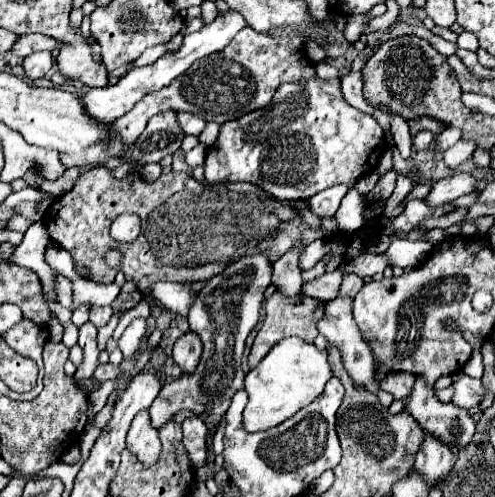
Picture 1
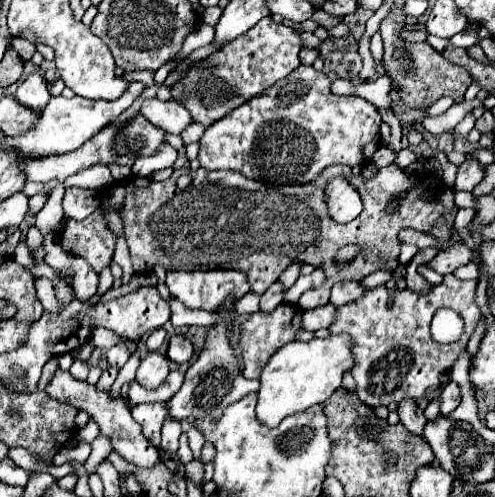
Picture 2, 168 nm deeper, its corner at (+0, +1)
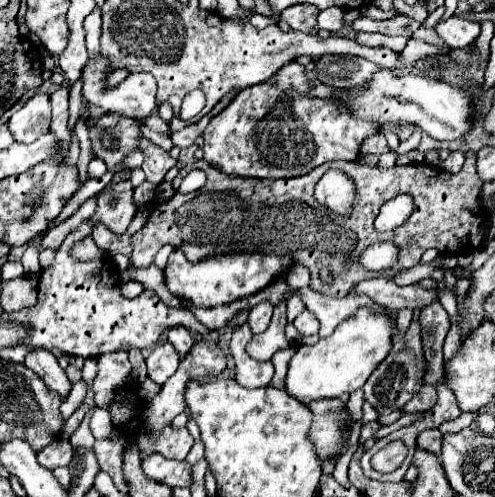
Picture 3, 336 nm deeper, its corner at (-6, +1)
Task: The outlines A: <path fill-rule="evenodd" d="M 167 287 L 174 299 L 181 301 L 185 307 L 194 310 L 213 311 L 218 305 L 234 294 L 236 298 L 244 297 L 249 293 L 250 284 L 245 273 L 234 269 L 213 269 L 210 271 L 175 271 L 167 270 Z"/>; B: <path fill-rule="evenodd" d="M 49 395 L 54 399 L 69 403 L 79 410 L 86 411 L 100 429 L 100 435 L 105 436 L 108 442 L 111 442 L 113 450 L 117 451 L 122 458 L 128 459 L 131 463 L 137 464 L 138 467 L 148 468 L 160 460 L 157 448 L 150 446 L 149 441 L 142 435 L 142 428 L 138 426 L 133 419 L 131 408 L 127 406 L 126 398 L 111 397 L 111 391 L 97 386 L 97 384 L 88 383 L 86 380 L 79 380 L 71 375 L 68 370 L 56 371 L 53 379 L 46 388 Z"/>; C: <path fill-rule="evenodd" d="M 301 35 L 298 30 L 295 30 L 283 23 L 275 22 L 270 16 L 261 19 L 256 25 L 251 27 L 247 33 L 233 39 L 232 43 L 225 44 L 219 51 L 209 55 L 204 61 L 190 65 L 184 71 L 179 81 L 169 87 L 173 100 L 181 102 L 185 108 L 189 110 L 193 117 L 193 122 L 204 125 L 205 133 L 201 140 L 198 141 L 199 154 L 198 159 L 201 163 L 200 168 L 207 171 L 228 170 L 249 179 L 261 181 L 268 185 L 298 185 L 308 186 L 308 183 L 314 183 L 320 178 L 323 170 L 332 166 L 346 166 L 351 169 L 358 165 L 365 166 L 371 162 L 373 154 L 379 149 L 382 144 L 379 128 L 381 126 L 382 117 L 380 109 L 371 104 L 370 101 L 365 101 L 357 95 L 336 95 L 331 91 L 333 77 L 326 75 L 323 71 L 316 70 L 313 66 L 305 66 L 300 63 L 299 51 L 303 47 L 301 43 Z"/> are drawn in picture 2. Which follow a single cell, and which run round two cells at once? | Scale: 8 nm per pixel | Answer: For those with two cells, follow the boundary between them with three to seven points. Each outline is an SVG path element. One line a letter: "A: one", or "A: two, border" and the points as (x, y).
A: one
B: one
C: two, border (301, 65), (274, 82), (256, 97), (243, 102), (223, 118), (219, 118), (206, 128)

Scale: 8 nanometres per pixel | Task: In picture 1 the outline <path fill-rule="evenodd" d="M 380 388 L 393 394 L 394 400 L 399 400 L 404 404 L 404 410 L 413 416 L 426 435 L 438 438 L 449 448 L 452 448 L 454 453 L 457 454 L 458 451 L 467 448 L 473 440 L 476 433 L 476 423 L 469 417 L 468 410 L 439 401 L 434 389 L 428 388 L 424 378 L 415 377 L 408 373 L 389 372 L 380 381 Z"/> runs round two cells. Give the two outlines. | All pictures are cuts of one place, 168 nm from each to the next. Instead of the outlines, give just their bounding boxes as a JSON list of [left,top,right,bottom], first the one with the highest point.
[[380,372,416,404],[404,377,476,454]]

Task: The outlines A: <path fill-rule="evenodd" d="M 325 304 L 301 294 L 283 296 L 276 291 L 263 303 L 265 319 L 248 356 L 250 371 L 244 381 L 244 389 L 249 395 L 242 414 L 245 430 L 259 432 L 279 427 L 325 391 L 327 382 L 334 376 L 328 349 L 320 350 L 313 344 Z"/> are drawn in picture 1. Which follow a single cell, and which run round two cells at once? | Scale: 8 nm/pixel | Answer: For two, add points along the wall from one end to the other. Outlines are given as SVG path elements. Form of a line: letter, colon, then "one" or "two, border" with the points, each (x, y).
A: two, border (312, 343), (297, 336), (284, 337), (250, 369)

